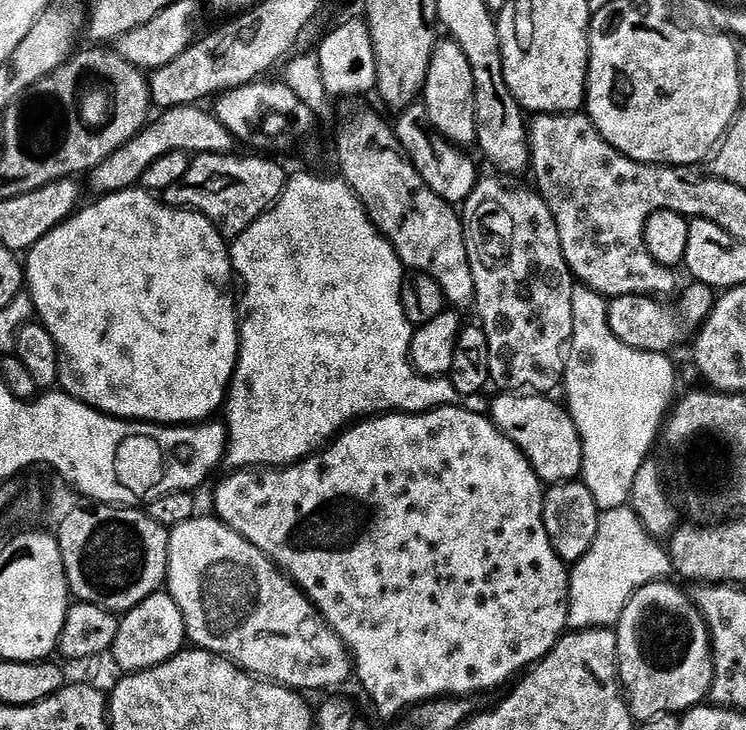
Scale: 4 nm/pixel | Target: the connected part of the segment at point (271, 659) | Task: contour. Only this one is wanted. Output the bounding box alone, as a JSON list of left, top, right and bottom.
[166,514,354,692]

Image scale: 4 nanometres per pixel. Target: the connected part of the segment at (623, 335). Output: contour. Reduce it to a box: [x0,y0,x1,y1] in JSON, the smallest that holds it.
[608,283,718,354]

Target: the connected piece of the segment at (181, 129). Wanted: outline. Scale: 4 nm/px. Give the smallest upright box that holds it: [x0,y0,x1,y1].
[90,104,238,194]

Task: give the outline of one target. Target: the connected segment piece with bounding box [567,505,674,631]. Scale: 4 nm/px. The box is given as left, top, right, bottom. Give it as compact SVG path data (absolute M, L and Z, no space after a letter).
M629 505L615 507L614 510L601 513L598 533L594 536L590 550L584 552L582 559L571 567L569 573L568 628L571 631L584 631L590 628L614 626L620 620L626 602L636 590L656 580L669 579L673 572L671 555L659 541L653 540L648 535L636 512Z

